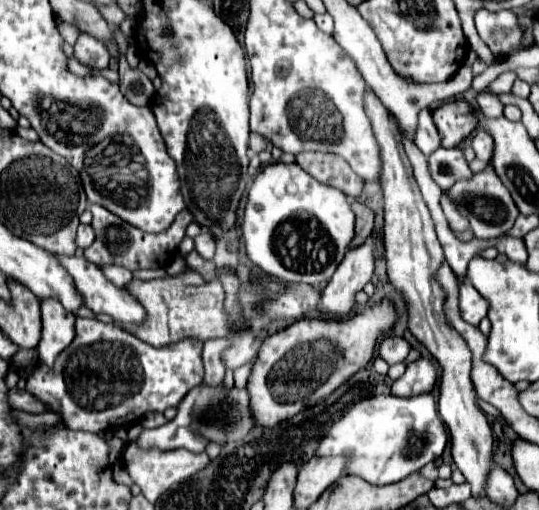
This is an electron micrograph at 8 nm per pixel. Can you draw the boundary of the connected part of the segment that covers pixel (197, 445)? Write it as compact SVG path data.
M199 384L193 390L187 392L187 396L179 402L177 406L177 416L153 430L143 430L139 436L139 446L155 446L159 450L173 450L173 448L187 448L191 452L203 452L209 442L217 444L227 444L227 442L237 442L243 440L255 426L251 406L249 406L249 394L247 388L225 388L225 384L209 386L209 384Z

